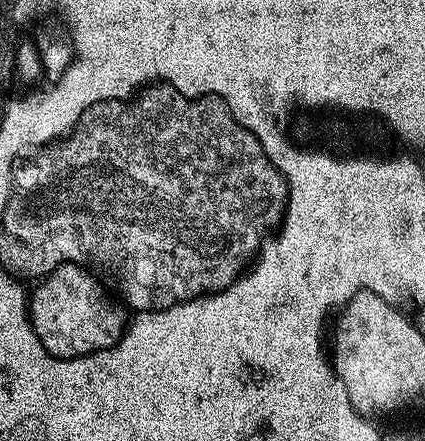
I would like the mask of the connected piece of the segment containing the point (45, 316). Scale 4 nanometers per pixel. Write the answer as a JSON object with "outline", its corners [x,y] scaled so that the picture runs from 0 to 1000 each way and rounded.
{"outline":[[[148,594],[92,633],[82,649],[85,660],[78,655],[66,678],[66,721],[75,728],[89,771],[99,771],[99,789],[108,789],[108,798],[118,798],[127,812],[202,807],[271,785],[282,773],[282,762],[296,746],[296,719],[264,687],[266,669],[249,655],[247,642],[214,612],[176,603],[172,594]]]}

